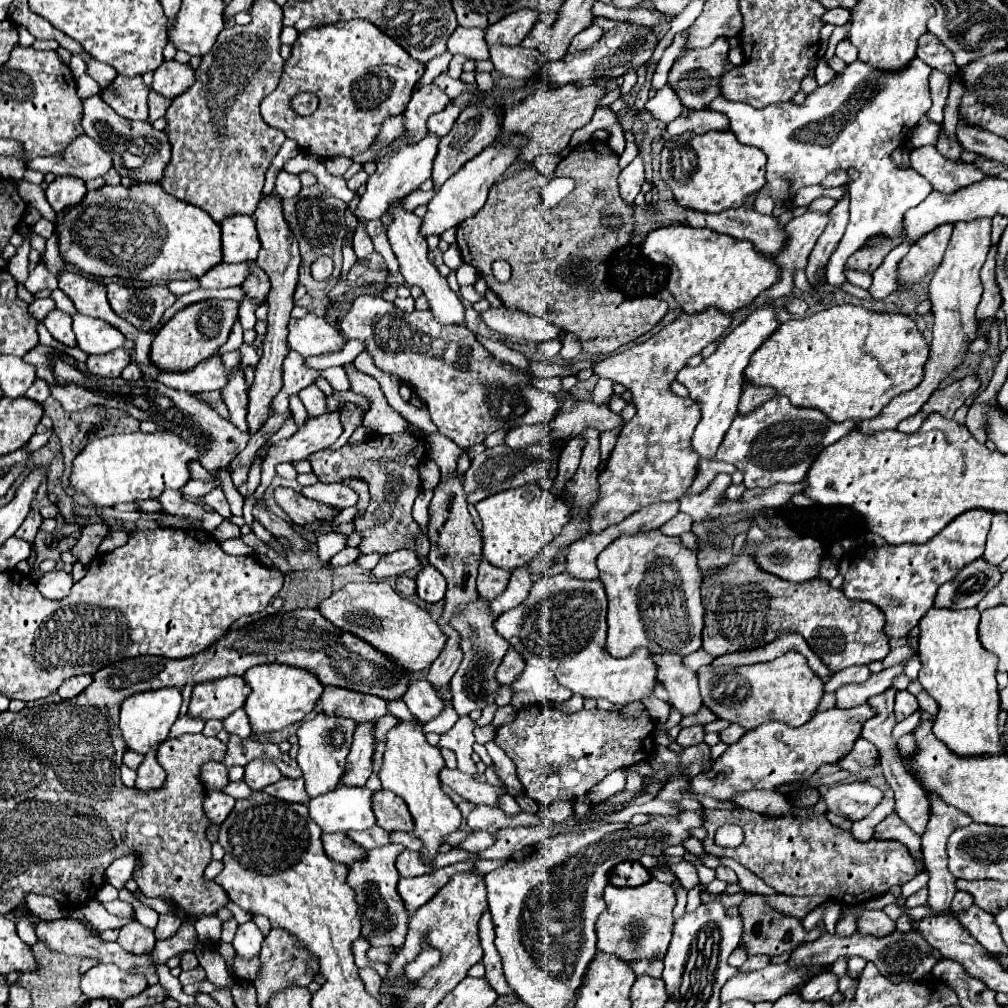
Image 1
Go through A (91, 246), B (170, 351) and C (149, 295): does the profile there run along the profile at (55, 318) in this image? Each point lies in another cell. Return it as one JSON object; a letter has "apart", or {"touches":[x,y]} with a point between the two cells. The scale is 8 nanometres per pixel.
{"A":"apart","B":"apart","C":"apart"}

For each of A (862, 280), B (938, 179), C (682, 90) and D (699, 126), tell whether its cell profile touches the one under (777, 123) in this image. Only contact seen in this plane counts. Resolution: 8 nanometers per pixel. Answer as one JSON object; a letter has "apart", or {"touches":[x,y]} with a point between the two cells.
{"A":{"touches":[844,275]},"B":{"touches":[924,178]},"C":{"touches":[712,100]},"D":{"touches":[723,113]}}

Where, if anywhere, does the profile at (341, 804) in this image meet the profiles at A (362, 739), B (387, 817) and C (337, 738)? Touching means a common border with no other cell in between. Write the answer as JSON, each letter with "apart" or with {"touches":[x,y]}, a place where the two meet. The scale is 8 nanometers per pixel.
{"A":{"touches":[352,786]},"B":{"touches":[372,809]},"C":{"touches":[325,792]}}

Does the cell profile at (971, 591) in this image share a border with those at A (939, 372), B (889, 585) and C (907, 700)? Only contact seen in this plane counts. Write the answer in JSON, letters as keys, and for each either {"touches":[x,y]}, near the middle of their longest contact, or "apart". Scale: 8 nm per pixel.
{"A":"apart","B":{"touches":[952,578]},"C":"apart"}

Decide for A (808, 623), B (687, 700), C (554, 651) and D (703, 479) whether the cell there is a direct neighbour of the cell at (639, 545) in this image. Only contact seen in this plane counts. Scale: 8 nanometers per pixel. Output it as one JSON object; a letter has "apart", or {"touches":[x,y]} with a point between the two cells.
{"A":{"touches":[703,610]},"B":{"touches":[668,653]},"C":{"touches":[607,628]},"D":"apart"}

